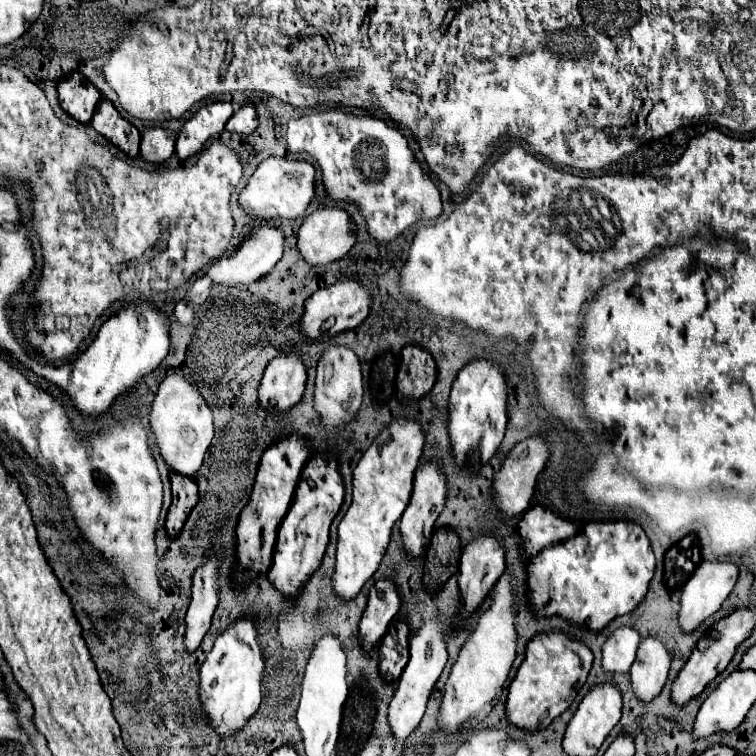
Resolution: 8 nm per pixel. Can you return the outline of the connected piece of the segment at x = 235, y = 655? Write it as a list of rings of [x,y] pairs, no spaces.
[[[246,613],[234,621],[214,643],[206,661],[200,667],[200,697],[208,721],[224,737],[232,735],[258,711],[262,701],[262,675],[266,667],[264,649],[258,641],[258,619],[256,613]]]

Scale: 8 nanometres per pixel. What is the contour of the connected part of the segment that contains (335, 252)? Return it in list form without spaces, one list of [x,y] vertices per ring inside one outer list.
[[[324,207],[316,209],[312,215],[308,215],[298,231],[298,249],[306,263],[310,265],[326,265],[336,259],[342,259],[352,245],[356,243],[356,225],[352,223],[350,215],[344,209],[338,207]]]

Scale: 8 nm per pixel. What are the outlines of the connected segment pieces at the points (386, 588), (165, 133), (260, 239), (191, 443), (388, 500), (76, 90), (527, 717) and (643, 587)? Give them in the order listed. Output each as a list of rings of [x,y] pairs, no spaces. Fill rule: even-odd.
[[[378,579],[368,595],[368,605],[360,621],[360,641],[364,647],[374,647],[386,633],[388,623],[400,609],[400,593],[392,579]]]
[[[148,127],[142,131],[140,155],[150,163],[162,163],[174,153],[176,133],[162,127]]]
[[[258,225],[252,233],[234,249],[230,255],[222,255],[208,271],[210,279],[216,283],[250,283],[272,271],[272,267],[282,259],[284,253],[284,231],[272,225]]]
[[[172,373],[160,383],[160,391],[150,411],[150,427],[156,435],[156,441],[166,465],[176,473],[194,477],[212,441],[214,427],[212,427],[212,411],[206,399],[192,383],[184,379],[182,373]]]
[[[398,417],[380,431],[374,443],[366,449],[354,469],[354,497],[348,513],[338,527],[336,573],[332,577],[334,589],[340,597],[352,599],[362,585],[376,573],[382,555],[390,543],[394,523],[404,513],[410,493],[414,471],[424,451],[424,429],[416,419]]]
[[[72,71],[72,75],[64,75],[64,79],[58,81],[58,95],[60,107],[80,123],[90,123],[96,105],[102,99],[100,91],[96,91],[78,71]]]
[[[562,631],[538,633],[526,645],[526,657],[514,681],[510,683],[506,701],[508,721],[528,731],[548,727],[562,711],[570,707],[576,693],[584,685],[590,667],[592,651],[588,651],[588,647],[584,647],[584,643],[580,643],[578,639],[572,639]]]
[[[532,503],[518,523],[522,547],[526,547],[528,559],[528,591],[532,609],[540,615],[568,617],[572,623],[588,623],[592,631],[600,631],[614,617],[630,613],[646,595],[654,577],[656,559],[646,531],[634,521],[614,523],[572,523],[562,519],[552,507],[544,503]]]

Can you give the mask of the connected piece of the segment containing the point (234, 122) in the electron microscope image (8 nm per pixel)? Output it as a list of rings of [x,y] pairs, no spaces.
[[[242,105],[238,111],[234,111],[234,115],[228,119],[226,129],[228,131],[236,131],[236,133],[252,133],[258,127],[258,115],[254,105]]]

